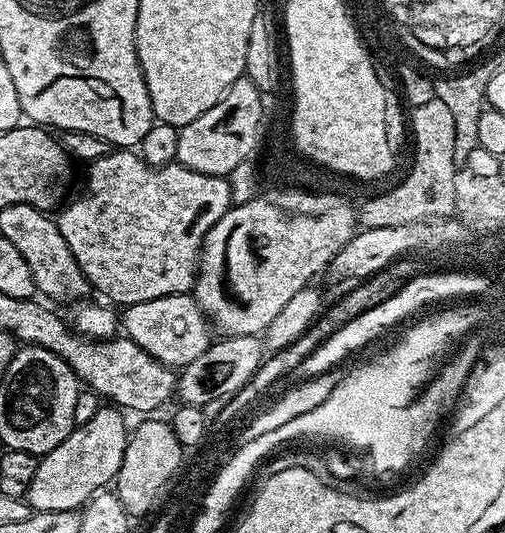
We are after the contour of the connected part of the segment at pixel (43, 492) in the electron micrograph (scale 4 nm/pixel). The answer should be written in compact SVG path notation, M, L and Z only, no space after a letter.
M98 406L95 417L91 417L91 421L87 421L87 425L74 426L73 432L62 443L55 445L55 449L51 449L51 453L38 458L35 478L31 481L31 489L27 496L27 503L33 506L34 512L77 511L84 508L85 504L98 491L108 488L116 480L127 442L127 427L125 431L124 417L126 418L116 406Z

